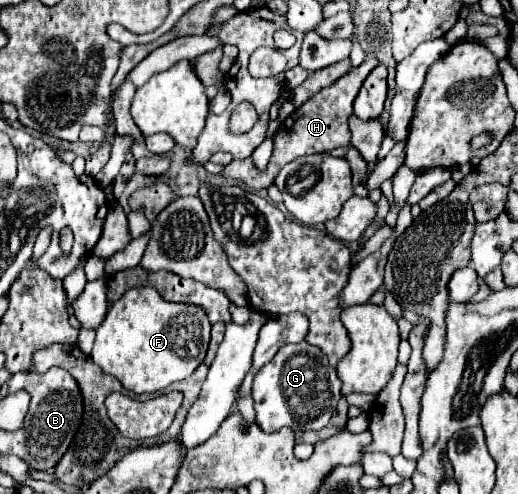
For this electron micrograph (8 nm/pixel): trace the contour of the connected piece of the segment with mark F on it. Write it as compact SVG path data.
M132 288L116 300L96 330L92 360L134 394L150 394L186 380L204 360L210 322L198 306L164 302L152 288Z

